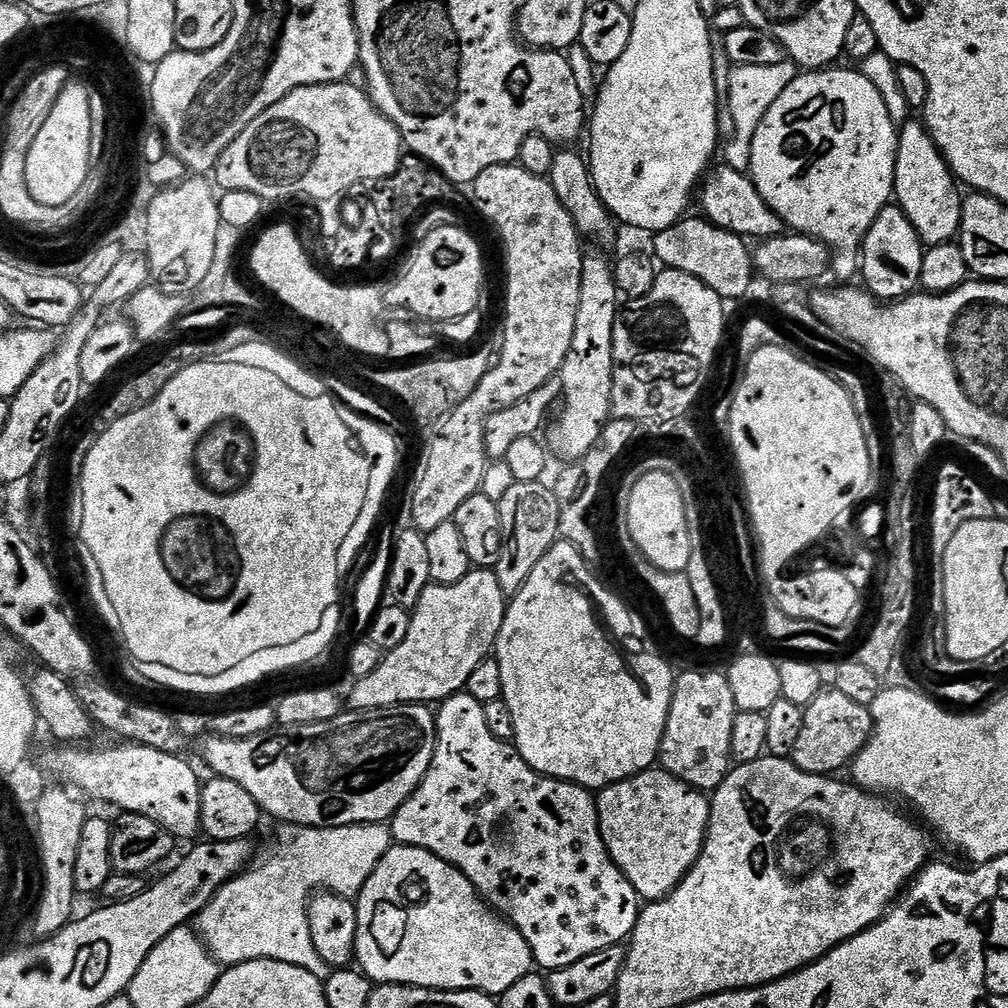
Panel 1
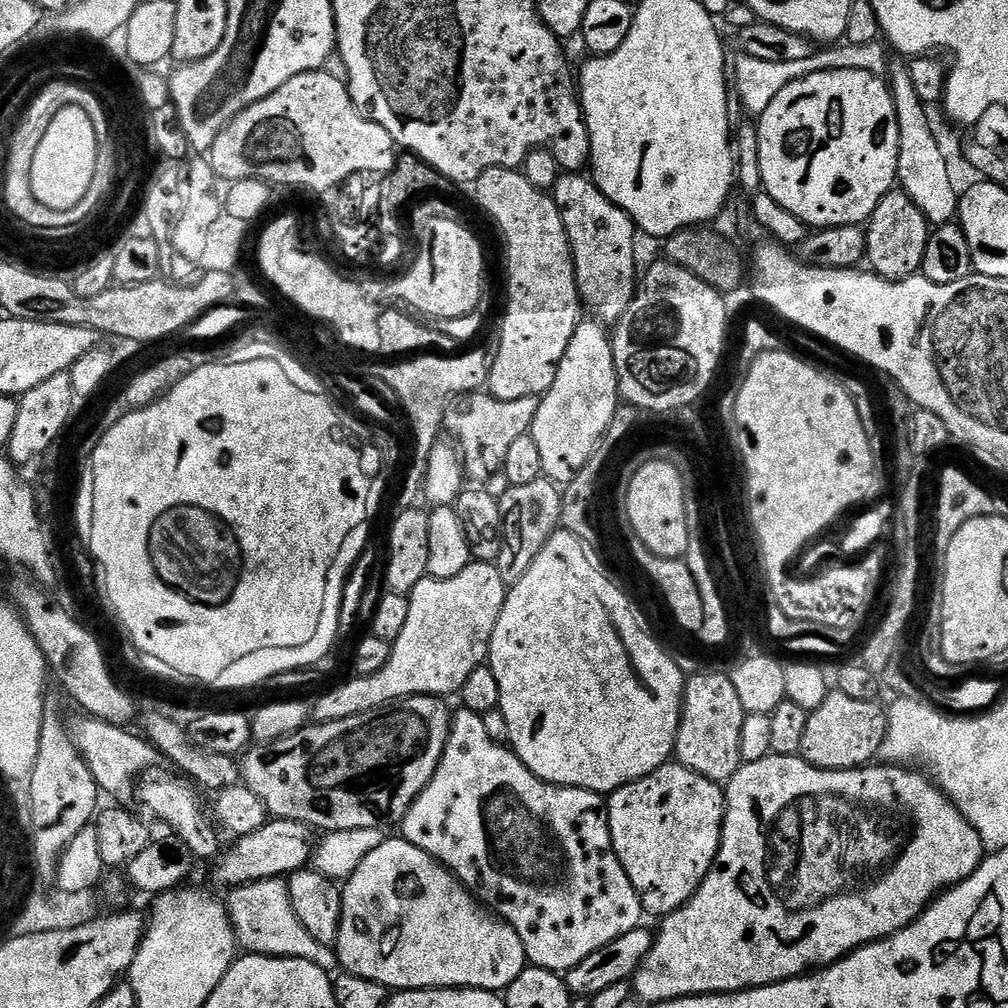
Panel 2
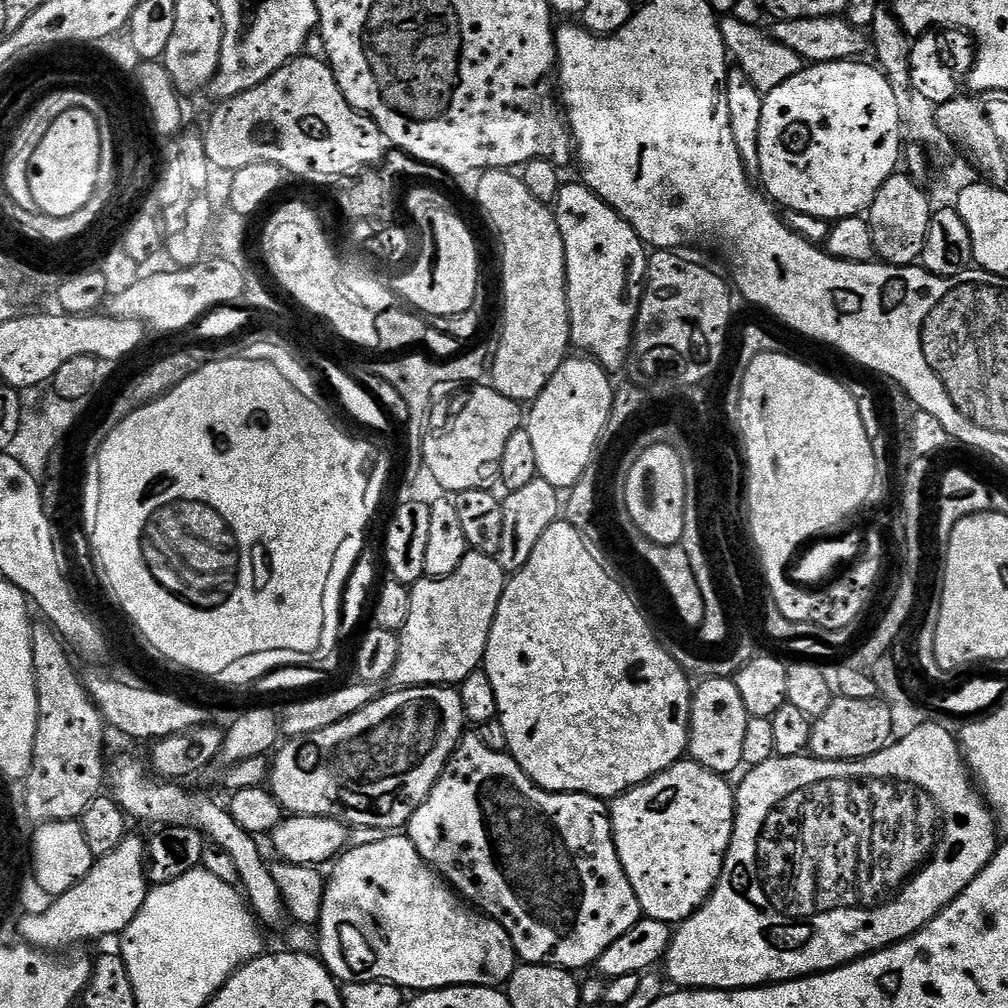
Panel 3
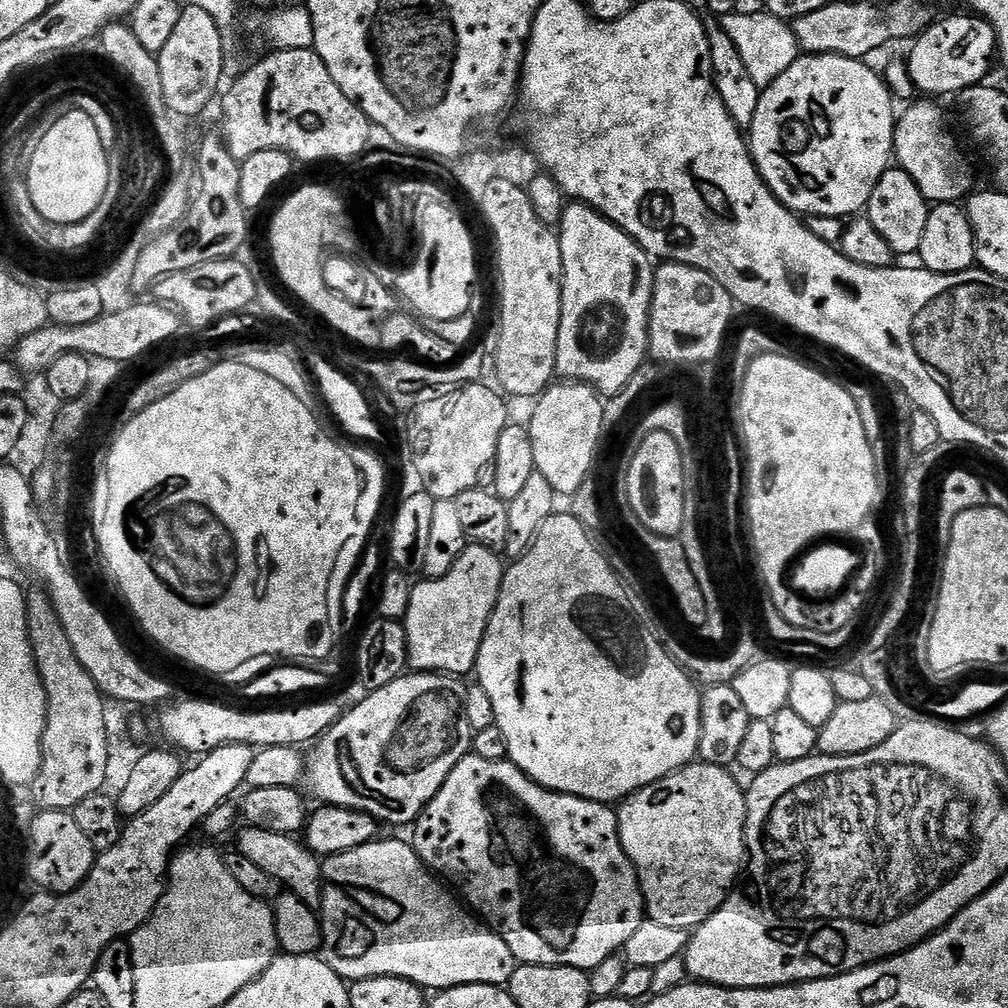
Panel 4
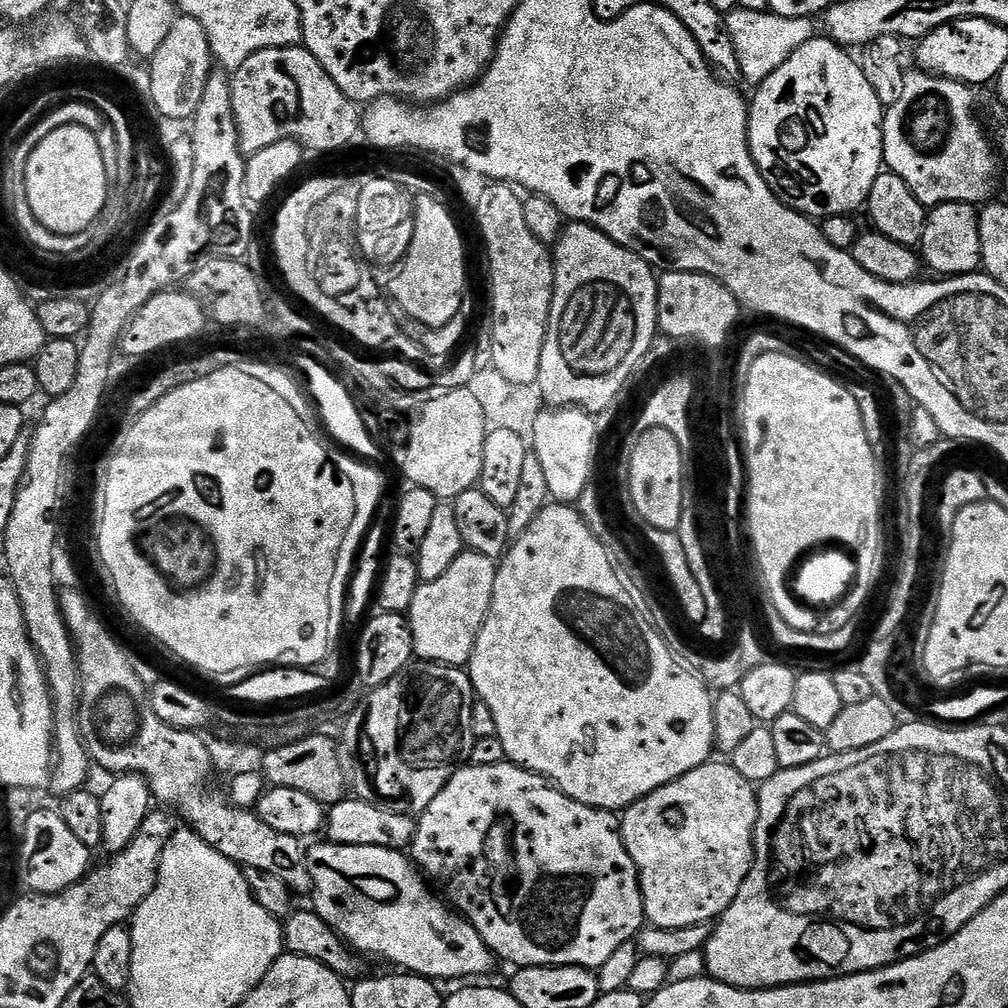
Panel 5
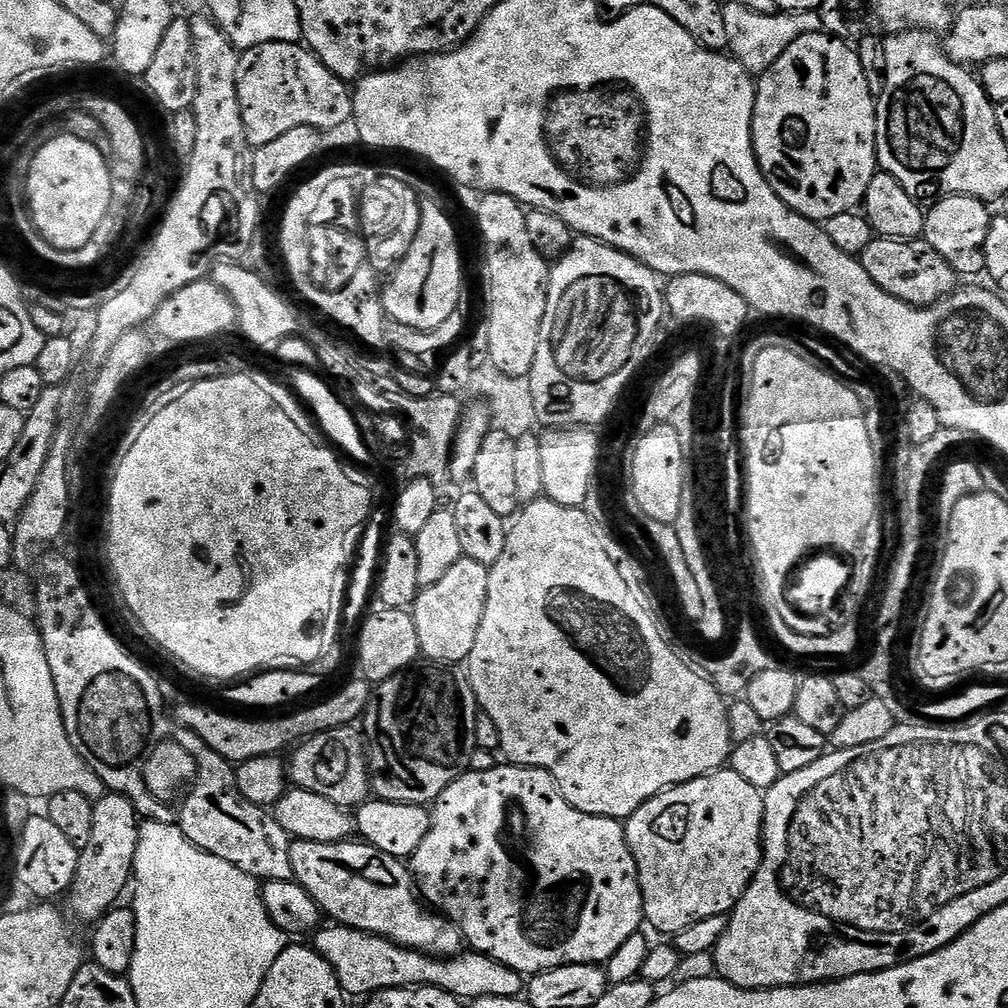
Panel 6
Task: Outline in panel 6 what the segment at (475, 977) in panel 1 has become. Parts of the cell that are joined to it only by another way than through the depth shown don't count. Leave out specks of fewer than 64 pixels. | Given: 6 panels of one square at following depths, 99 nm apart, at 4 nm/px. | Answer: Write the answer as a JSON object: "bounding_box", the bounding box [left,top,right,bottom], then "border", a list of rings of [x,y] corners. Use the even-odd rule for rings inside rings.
{"bounding_box":[290,840,462,958],"border":[[[292,840],[290,843],[290,866],[295,883],[305,888],[310,898],[314,898],[314,902],[318,902],[321,913],[327,919],[329,916],[329,921],[345,924],[348,928],[357,928],[375,936],[384,936],[387,940],[394,941],[395,944],[401,944],[403,948],[413,948],[441,958],[457,955],[462,948],[460,931],[456,929],[456,925],[451,920],[443,915],[432,910],[424,913],[425,905],[414,887],[409,865],[404,860],[395,860],[390,854],[369,844],[352,843],[323,844],[309,840]]]}

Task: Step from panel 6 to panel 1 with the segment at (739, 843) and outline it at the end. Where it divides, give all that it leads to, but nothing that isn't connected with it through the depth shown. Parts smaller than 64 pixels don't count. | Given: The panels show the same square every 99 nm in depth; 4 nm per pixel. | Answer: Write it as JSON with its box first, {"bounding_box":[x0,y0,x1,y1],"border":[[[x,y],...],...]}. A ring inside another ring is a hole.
{"bounding_box":[595,766,712,901],"border":[[[653,766],[628,780],[599,789],[595,801],[608,853],[622,874],[626,874],[641,901],[661,900],[673,892],[704,849],[712,817],[709,797],[674,774]]]}

